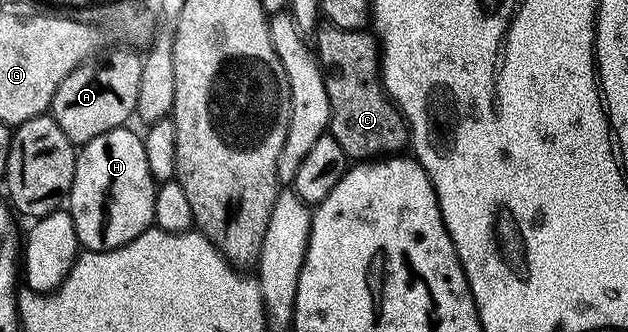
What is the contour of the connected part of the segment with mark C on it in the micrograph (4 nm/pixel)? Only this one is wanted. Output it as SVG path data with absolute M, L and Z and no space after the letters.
M330 24L320 25L314 31L314 38L313 49L319 59L319 68L323 72L323 83L325 92L329 96L329 108L331 109L327 128L333 140L341 144L348 159L379 160L384 156L395 156L406 151L409 146L409 127L399 107L390 101L388 96L369 96L369 92L365 96L365 90L363 90L365 82L369 82L365 74L371 74L373 68L381 68L381 62L373 62L373 58L381 58L381 56L373 56L373 44L377 40L369 40L369 32L366 29L346 30Z

